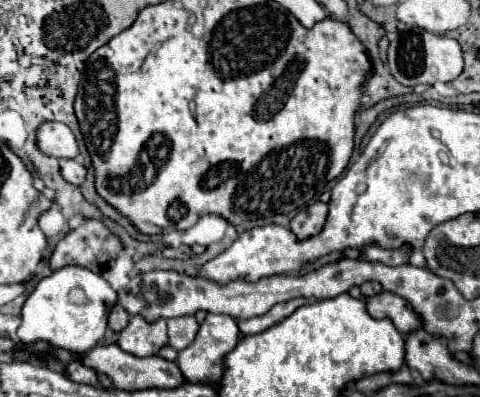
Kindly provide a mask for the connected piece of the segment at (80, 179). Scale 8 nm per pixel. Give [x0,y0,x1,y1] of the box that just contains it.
[60,159,86,185]

